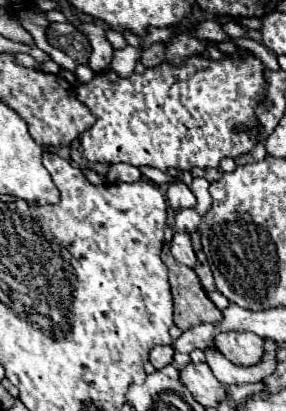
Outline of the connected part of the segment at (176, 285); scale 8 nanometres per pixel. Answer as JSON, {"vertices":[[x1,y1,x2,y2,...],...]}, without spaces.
{"vertices":[[168,243,162,245,162,261,170,271,170,287,174,297,174,325,180,331,188,331,200,323,218,323,222,313,204,293,194,269,178,263,170,251]]}

